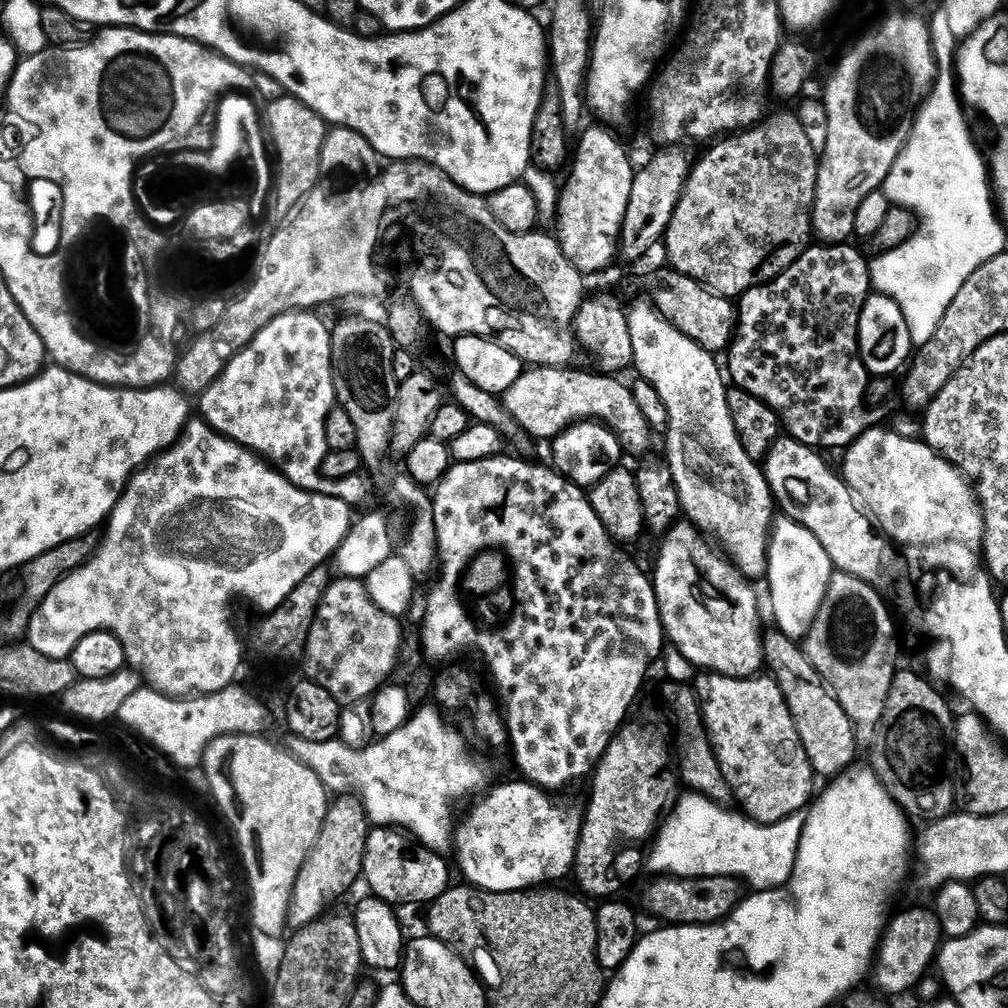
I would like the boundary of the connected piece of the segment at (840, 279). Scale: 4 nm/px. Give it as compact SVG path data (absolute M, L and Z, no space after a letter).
M820 242L815 246L809 246L777 280L771 280L769 284L759 284L758 287L752 288L739 297L738 327L735 337L726 352L726 357L728 356L726 372L731 383L737 389L748 392L750 395L767 402L771 408L780 413L783 427L789 437L796 439L800 443L808 444L817 450L827 450L826 448L847 449L848 445L853 444L863 432L868 431L874 424L871 414L867 412L869 409L866 407L870 373L868 367L864 365L863 358L860 357L860 315L864 309L864 303L868 301L868 297L873 291L872 270L869 257L864 257L858 249L851 248L850 245L851 243L848 242Z

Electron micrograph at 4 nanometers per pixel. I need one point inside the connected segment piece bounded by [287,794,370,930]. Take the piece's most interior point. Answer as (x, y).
(335, 862)

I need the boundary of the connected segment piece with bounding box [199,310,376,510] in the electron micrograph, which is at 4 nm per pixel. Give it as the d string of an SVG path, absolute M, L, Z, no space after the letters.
M297 310L295 312L284 312L278 318L274 318L270 322L270 326L266 326L266 330L262 330L258 333L254 338L254 342L247 344L244 349L229 362L226 366L226 370L222 370L222 374L217 380L199 397L199 415L215 432L221 432L223 436L229 436L232 440L243 445L244 448L250 448L253 452L263 456L269 464L278 466L278 471L280 471L291 484L297 484L300 488L307 488L313 492L325 492L327 496L342 498L353 510L368 510L375 505L372 503L376 500L376 484L372 481L375 479L373 479L367 471L361 470L358 474L350 474L350 478L342 478L341 480L327 480L326 477L321 474L324 467L324 458L330 451L326 436L326 422L328 421L328 415L332 413L333 408L337 407L338 404L338 400L336 400L338 372L334 367L332 358L332 328L322 317L316 315L320 314L312 310Z

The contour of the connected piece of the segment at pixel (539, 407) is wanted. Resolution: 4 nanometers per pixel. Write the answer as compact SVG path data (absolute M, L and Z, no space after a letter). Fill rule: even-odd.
M532 366L525 370L510 386L508 391L503 393L502 406L508 410L509 414L525 428L532 436L537 436L540 440L551 441L553 438L571 428L573 424L578 424L582 420L597 419L607 422L621 437L644 436L650 432L647 421L644 420L643 411L637 400L637 393L632 393L620 380L615 380L612 376L599 376L596 372L579 372L576 368L569 366L559 367L537 367Z

